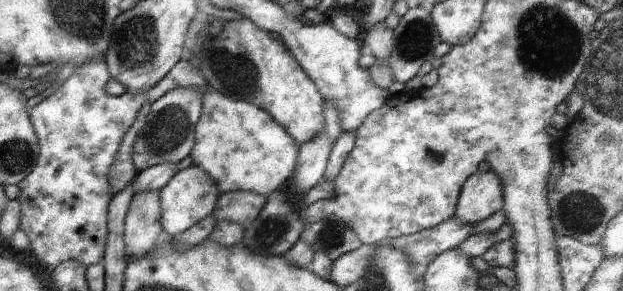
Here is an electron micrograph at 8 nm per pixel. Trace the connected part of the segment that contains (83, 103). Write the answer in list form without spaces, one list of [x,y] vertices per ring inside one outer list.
[[[104,58],[90,59],[76,66],[72,75],[60,87],[56,87],[56,91],[36,104],[29,115],[38,137],[39,154],[34,169],[17,184],[20,189],[17,197],[21,211],[19,228],[26,233],[36,259],[48,270],[68,260],[78,261],[86,267],[103,261],[108,235],[108,206],[113,196],[106,175],[108,167],[114,163],[116,153],[120,151],[128,128],[132,127],[138,111],[146,101],[156,101],[176,87],[201,87],[207,84],[201,69],[189,60],[180,60],[162,81],[158,81],[148,91],[126,91],[120,96],[110,95],[106,91],[110,78]]]

